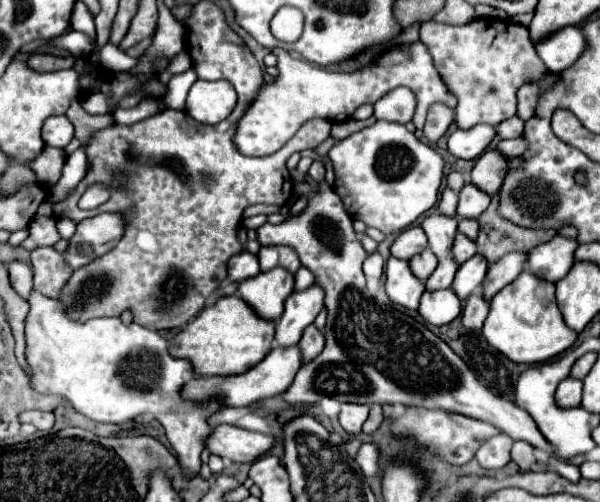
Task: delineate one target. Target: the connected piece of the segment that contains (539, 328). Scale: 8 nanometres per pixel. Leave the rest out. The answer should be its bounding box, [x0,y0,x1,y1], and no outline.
[482,271,576,363]

